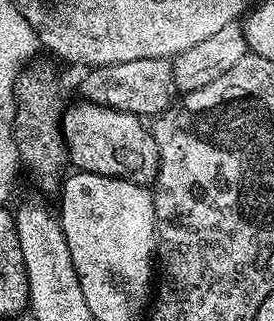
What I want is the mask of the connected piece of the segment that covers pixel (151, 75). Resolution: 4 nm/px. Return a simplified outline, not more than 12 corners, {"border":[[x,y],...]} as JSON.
{"border":[[169,59],[91,67],[81,99],[157,118],[176,100]]}

